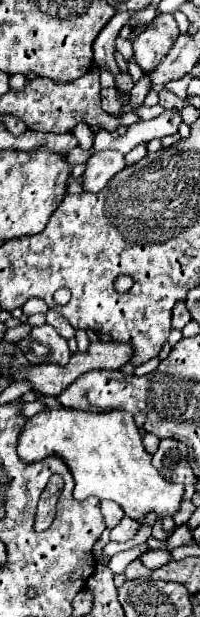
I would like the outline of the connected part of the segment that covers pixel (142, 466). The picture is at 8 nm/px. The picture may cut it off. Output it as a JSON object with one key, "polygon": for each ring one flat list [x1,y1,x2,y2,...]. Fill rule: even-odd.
{"polygon":[[59,408,29,418,23,426,17,446,19,458,37,462,47,454,59,454,73,478,75,500,89,496,117,502,125,516,141,520,141,514,155,514,157,518,171,518,183,500,183,484,167,482,151,464,151,454,143,446,143,438,131,414,123,410,111,412,83,412,73,408]]}

